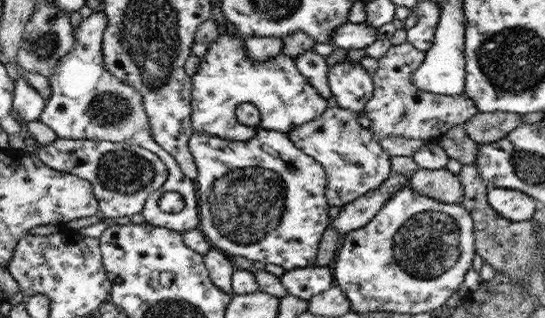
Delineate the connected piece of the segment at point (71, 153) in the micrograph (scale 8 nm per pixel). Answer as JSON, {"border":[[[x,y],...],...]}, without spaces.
{"border":[[[59,139],[40,145],[35,154],[49,167],[87,179],[101,199],[101,213],[105,217],[132,217],[141,214],[145,200],[167,179],[168,171],[156,152],[121,142],[85,139]]]}

